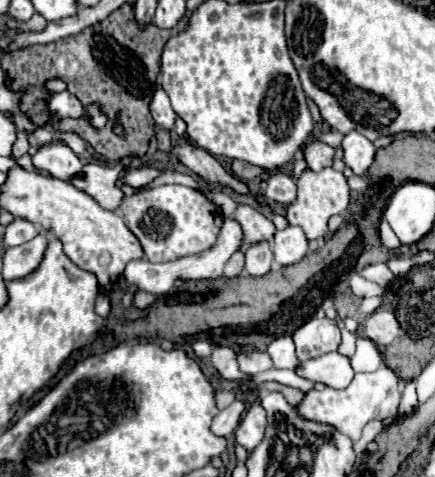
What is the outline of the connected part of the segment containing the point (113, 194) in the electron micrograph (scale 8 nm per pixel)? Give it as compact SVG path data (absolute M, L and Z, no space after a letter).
M90 163L84 167L84 175L72 179L72 185L92 199L96 199L104 209L116 211L124 201L124 191L116 187L116 179L120 175L120 165L106 167L98 163Z

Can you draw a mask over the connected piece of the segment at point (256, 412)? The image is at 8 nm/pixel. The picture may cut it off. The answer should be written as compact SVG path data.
M254 403L246 415L240 419L240 425L236 429L236 443L240 443L248 453L252 453L266 431L266 411L262 409L262 405Z

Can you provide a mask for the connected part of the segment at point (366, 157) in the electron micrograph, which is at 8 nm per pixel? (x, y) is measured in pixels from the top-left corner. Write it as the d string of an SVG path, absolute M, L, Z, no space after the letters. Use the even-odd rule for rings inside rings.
M350 131L350 133L344 135L344 139L342 139L342 151L344 151L344 163L356 175L364 175L364 171L368 171L368 167L372 165L374 153L376 153L372 141L366 139L358 131Z

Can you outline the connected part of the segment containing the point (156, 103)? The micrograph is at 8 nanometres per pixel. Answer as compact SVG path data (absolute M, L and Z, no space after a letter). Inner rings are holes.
M156 85L150 111L152 111L152 117L154 117L156 125L160 125L160 127L166 129L166 131L174 131L176 113L174 113L174 109L170 107L170 99L168 99L168 95L164 93L164 89L162 89L160 85Z

